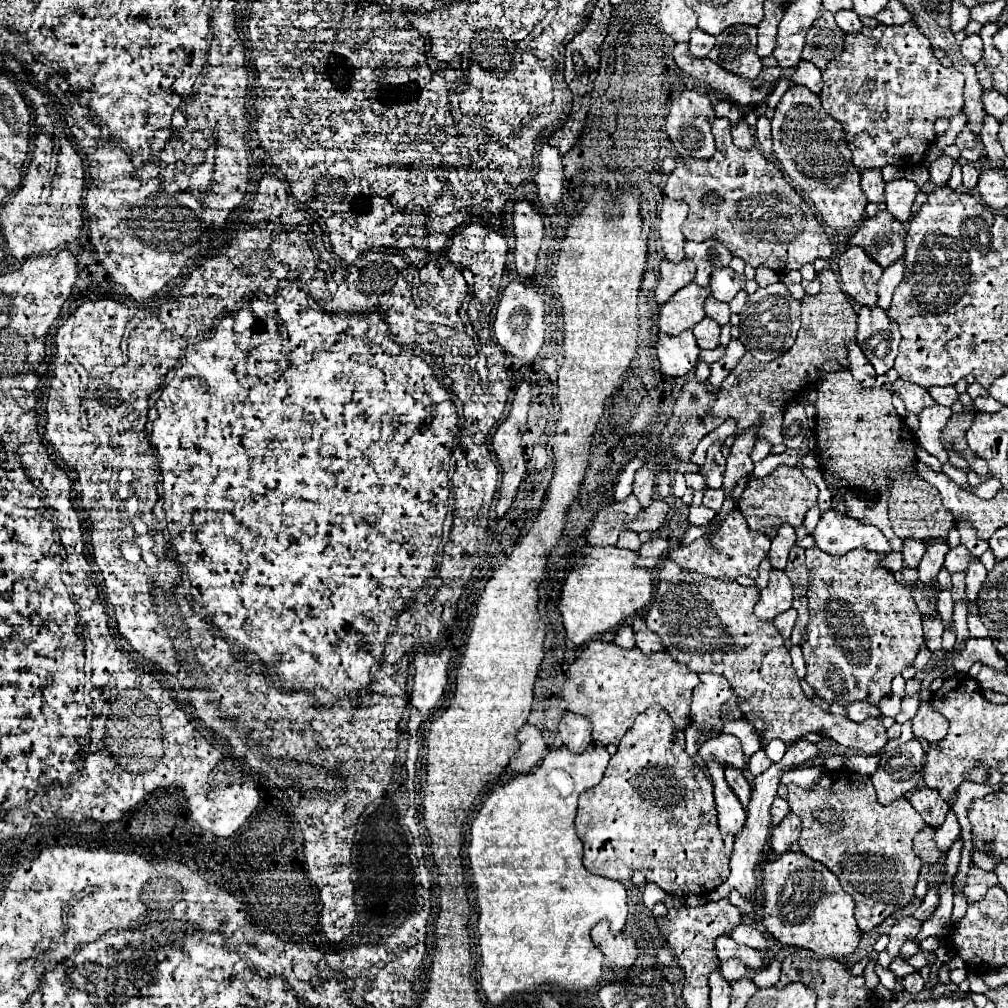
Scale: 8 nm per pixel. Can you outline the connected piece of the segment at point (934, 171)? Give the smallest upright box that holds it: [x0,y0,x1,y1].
[927,154,955,186]

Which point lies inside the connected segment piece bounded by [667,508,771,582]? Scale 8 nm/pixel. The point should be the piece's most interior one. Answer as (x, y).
(734, 550)

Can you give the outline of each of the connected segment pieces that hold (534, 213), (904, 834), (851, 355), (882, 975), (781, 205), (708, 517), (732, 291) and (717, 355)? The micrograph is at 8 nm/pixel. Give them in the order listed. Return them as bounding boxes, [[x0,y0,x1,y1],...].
[[513,200,543,278],[787,770,925,930],[847,342,877,388],[875,964,896,990],[665,118,831,274],[689,506,717,526],[709,266,741,302],[699,346,726,364]]

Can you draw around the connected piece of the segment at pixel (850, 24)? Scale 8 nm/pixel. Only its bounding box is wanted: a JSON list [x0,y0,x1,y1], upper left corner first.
[835,10,861,32]

